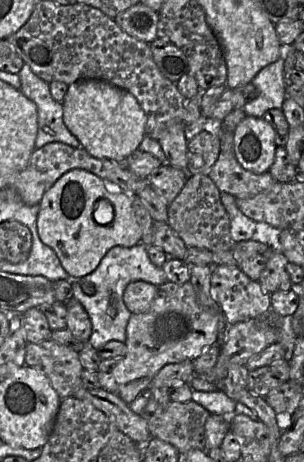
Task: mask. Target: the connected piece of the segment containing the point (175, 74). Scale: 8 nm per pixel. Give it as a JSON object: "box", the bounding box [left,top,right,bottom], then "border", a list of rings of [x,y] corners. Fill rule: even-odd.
{"box":[150,38,189,83],"border":[[[157,38],[150,43],[153,60],[164,77],[177,83],[189,74],[189,64],[183,51],[168,39]]]}

